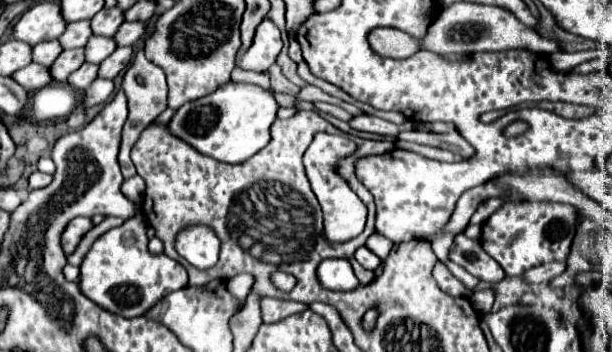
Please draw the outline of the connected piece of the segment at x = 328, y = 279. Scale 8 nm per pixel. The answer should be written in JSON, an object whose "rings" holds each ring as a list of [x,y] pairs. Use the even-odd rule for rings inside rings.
{"rings":[[[344,258],[322,260],[316,274],[318,274],[320,284],[328,290],[336,290],[336,292],[344,290],[346,292],[346,290],[354,290],[360,286],[360,280],[356,278],[350,262]]]}

